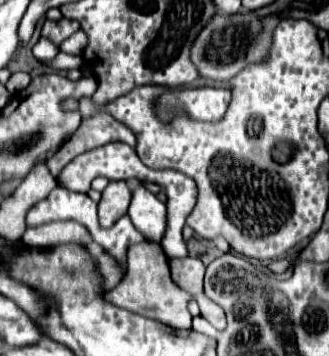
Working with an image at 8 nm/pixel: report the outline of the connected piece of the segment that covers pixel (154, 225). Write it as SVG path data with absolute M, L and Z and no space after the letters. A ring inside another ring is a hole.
M143 184L133 192L133 200L129 206L129 218L133 226L145 236L149 242L161 242L167 225L167 209L163 202L157 200Z

